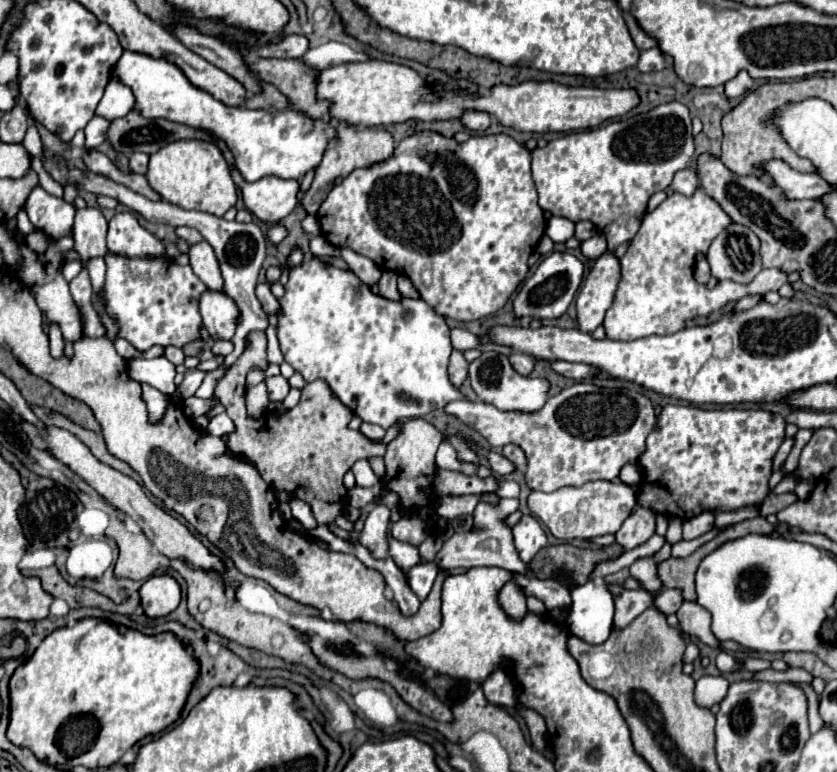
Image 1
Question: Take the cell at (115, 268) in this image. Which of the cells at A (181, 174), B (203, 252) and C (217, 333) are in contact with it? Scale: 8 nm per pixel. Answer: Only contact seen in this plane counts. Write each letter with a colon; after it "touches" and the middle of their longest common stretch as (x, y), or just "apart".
A: apart
B: touches (197, 276)
C: touches (198, 307)

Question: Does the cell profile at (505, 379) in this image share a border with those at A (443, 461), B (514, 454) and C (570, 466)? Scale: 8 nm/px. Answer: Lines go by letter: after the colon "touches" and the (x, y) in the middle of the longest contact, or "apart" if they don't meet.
A: apart
B: apart
C: touches (513, 410)

